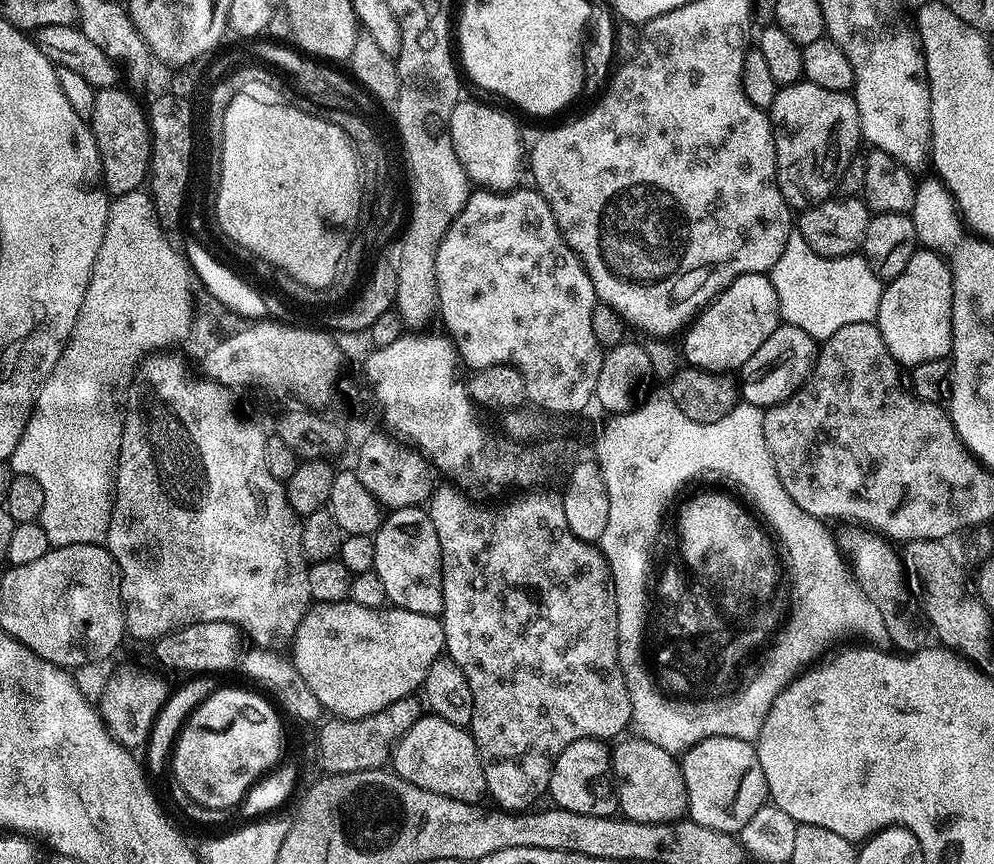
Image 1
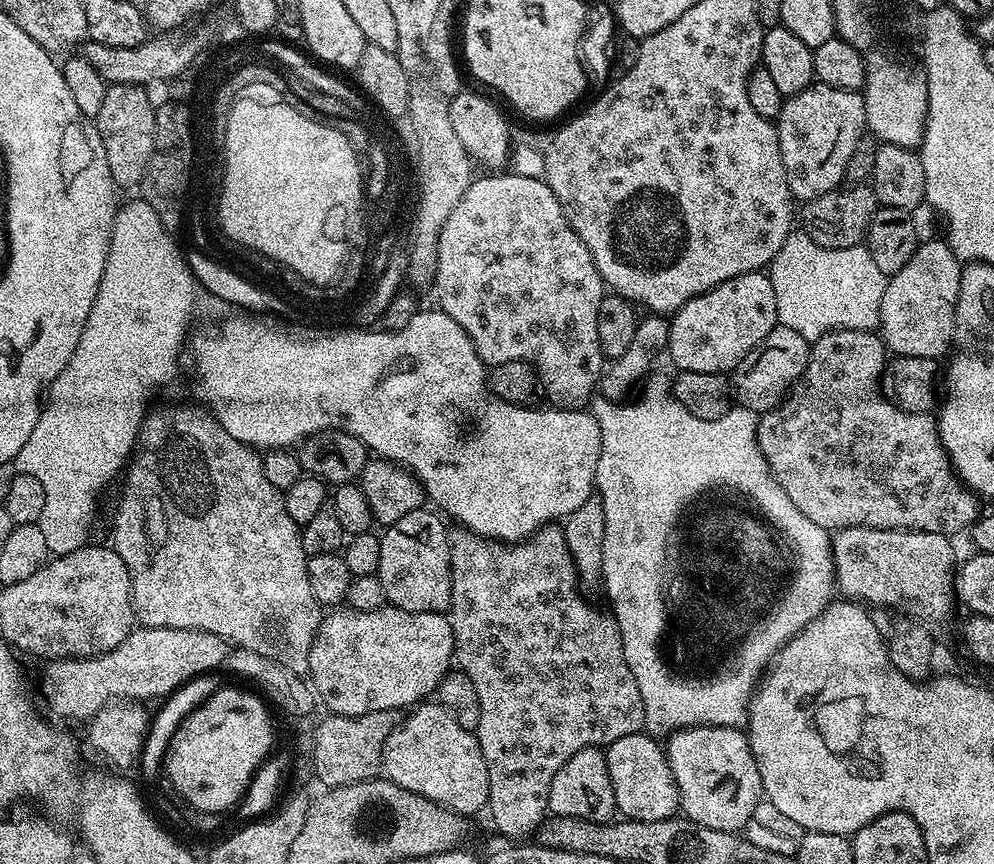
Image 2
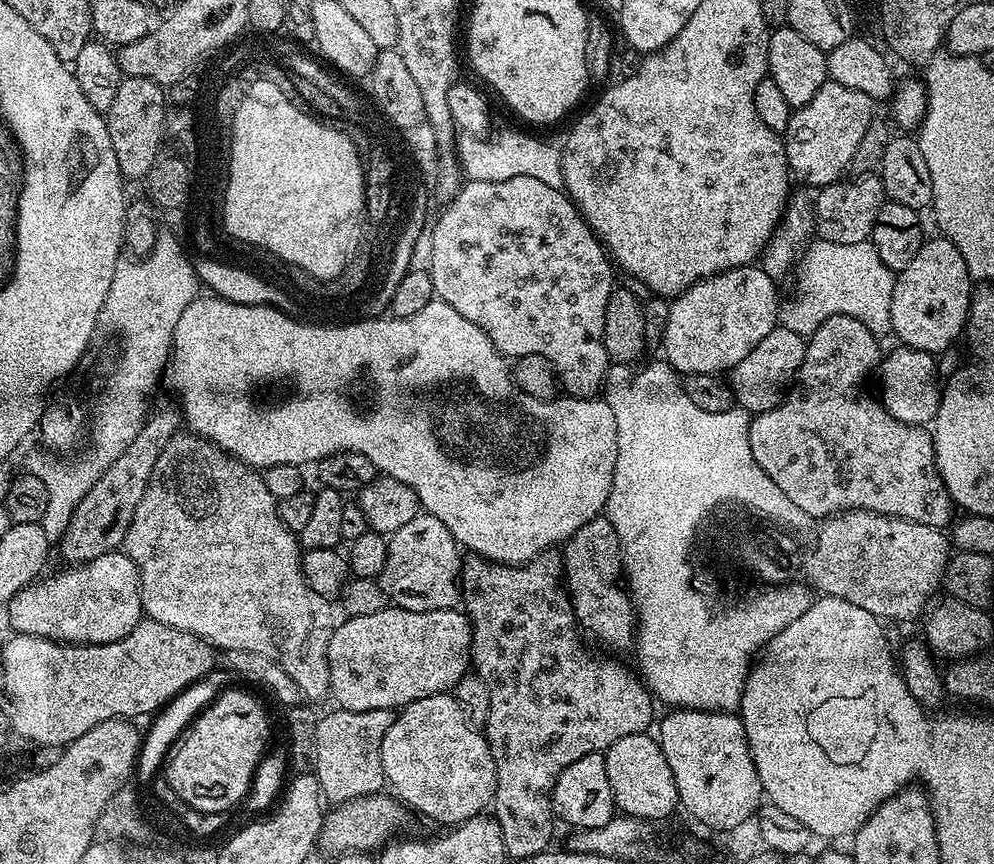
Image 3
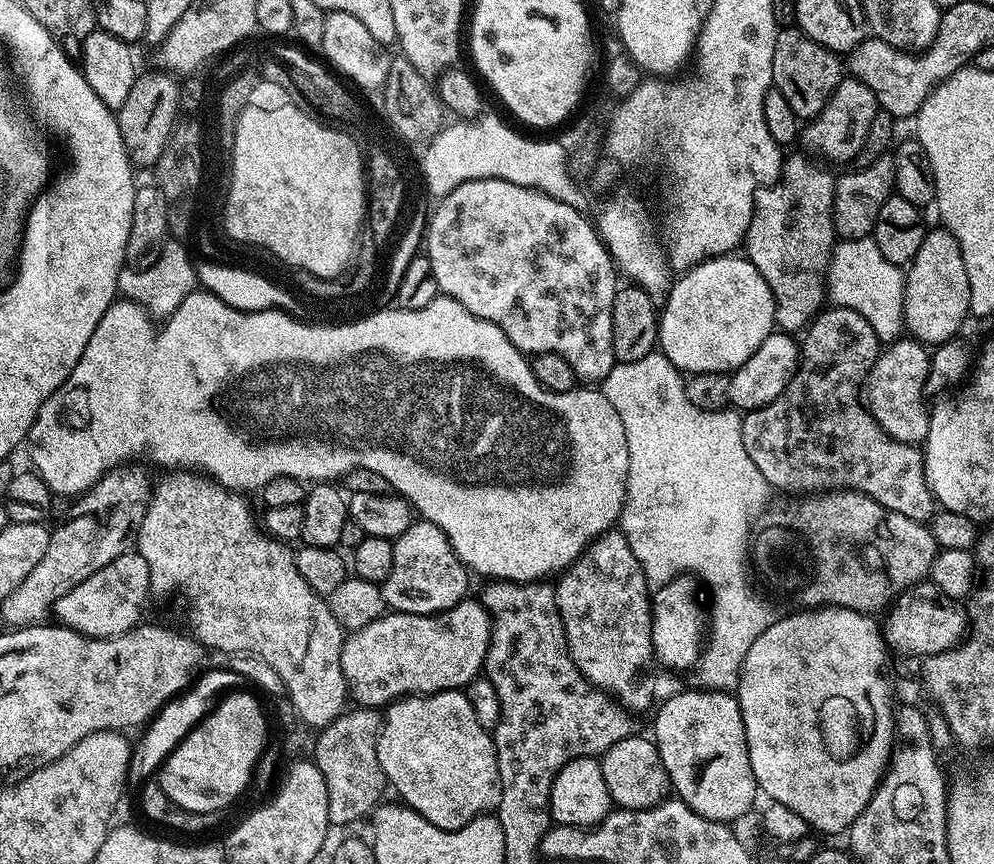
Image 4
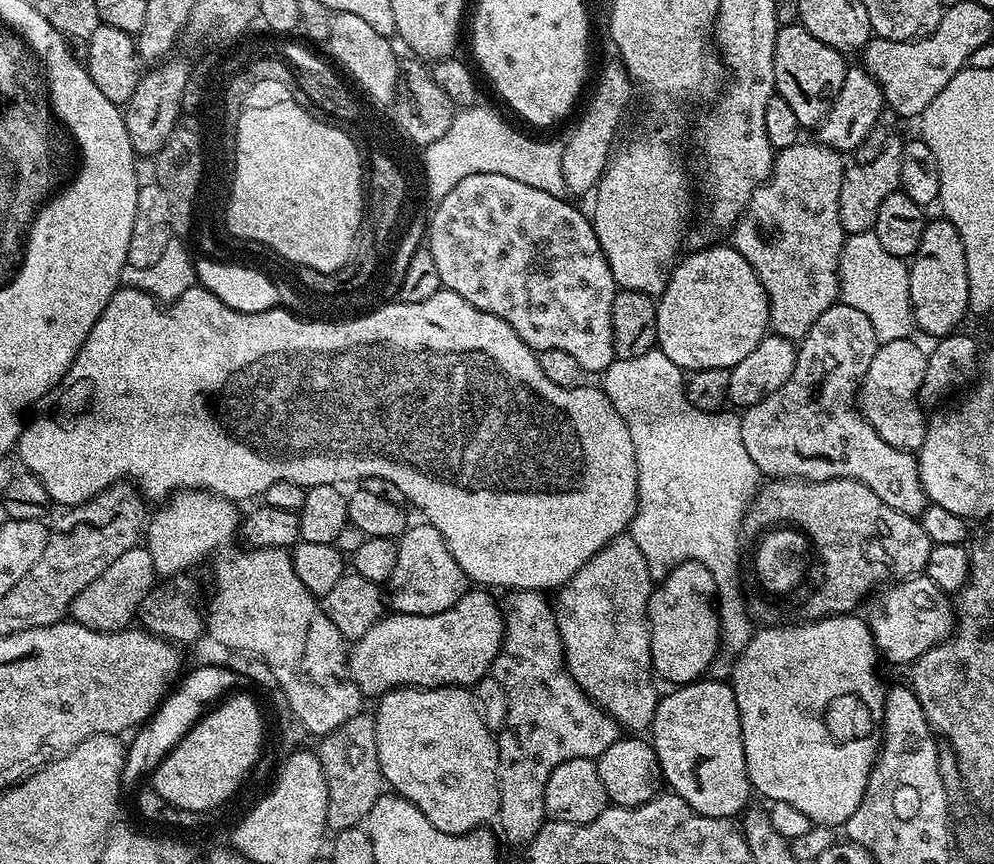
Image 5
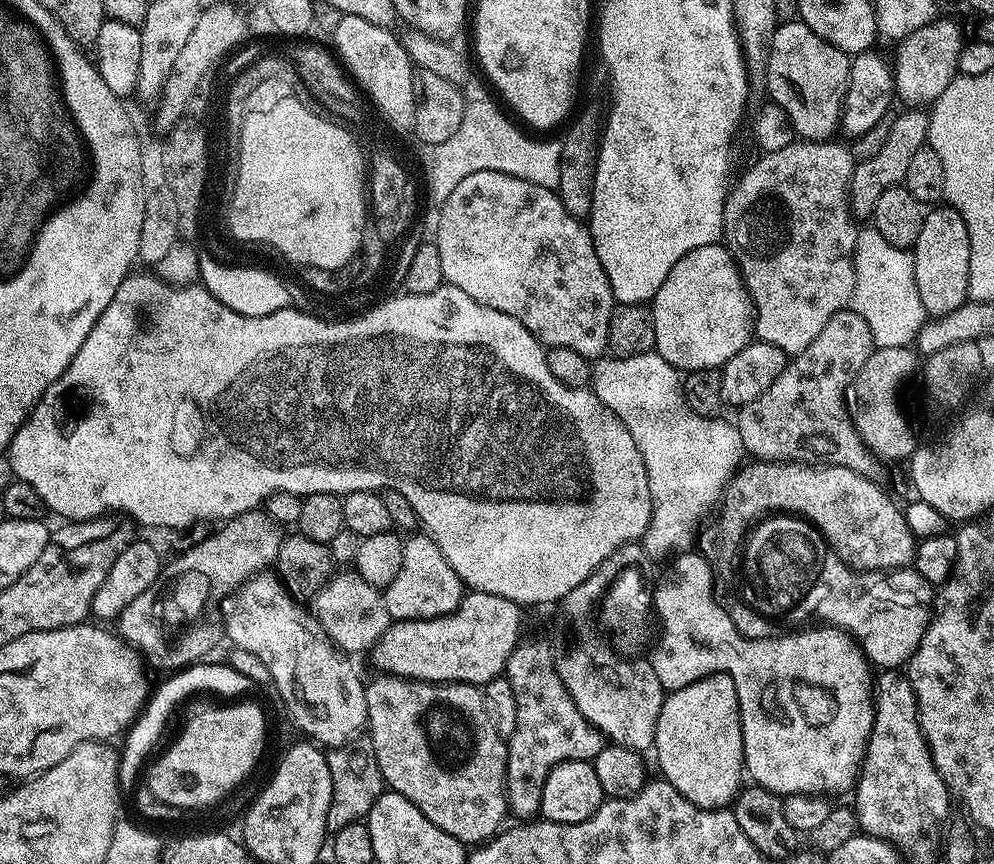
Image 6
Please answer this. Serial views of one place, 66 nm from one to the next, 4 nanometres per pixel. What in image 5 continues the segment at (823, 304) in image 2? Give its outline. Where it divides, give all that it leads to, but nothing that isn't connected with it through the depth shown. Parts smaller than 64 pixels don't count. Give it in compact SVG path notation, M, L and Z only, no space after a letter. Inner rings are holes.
M875 231L853 232L847 237L840 255L840 294L843 303L854 306L870 318L877 341L907 340L913 335L914 321L910 302L909 265L878 242Z

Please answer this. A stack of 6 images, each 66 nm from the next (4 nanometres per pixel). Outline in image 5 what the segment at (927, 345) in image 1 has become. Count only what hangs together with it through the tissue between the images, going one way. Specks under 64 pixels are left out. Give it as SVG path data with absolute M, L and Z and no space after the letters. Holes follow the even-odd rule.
M943 218L937 220L929 219L924 226L924 233L922 234L922 242L918 242L918 250L916 255L911 257L910 267L908 269L908 277L910 278L910 302L912 303L912 318L917 329L920 328L926 335L931 338L943 338L949 334L955 333L956 328L964 320L964 315L969 315L970 309L968 307L968 267L966 266L966 250L962 246L962 238L958 234L958 230L951 222Z

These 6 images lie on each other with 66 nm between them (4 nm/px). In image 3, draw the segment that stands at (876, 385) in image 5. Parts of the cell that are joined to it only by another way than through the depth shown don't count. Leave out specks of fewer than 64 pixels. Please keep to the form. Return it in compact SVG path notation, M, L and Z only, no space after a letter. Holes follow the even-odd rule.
M896 346L892 353L885 355L878 365L880 376L880 393L878 399L891 416L898 422L928 426L936 419L936 411L940 405L941 389L936 388L938 381L938 360L926 350L914 350Z

